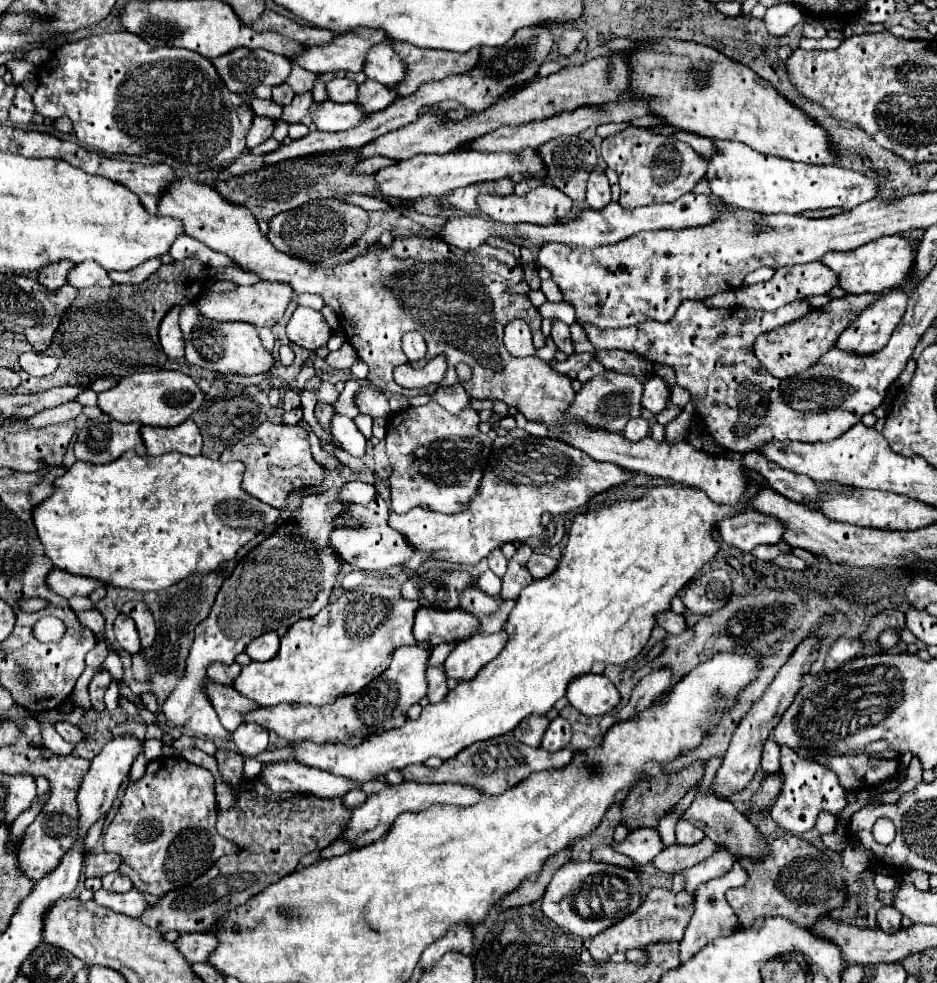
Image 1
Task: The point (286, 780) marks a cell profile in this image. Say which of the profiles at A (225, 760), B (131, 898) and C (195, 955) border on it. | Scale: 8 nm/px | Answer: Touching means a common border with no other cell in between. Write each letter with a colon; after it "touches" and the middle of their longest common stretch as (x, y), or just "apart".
A: touches (295, 793)
B: apart
C: apart

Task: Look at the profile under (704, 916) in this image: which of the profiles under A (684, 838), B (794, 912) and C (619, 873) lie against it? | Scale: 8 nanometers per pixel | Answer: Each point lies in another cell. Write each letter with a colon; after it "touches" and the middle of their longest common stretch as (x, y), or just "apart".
A: apart
B: touches (736, 887)
C: apart

